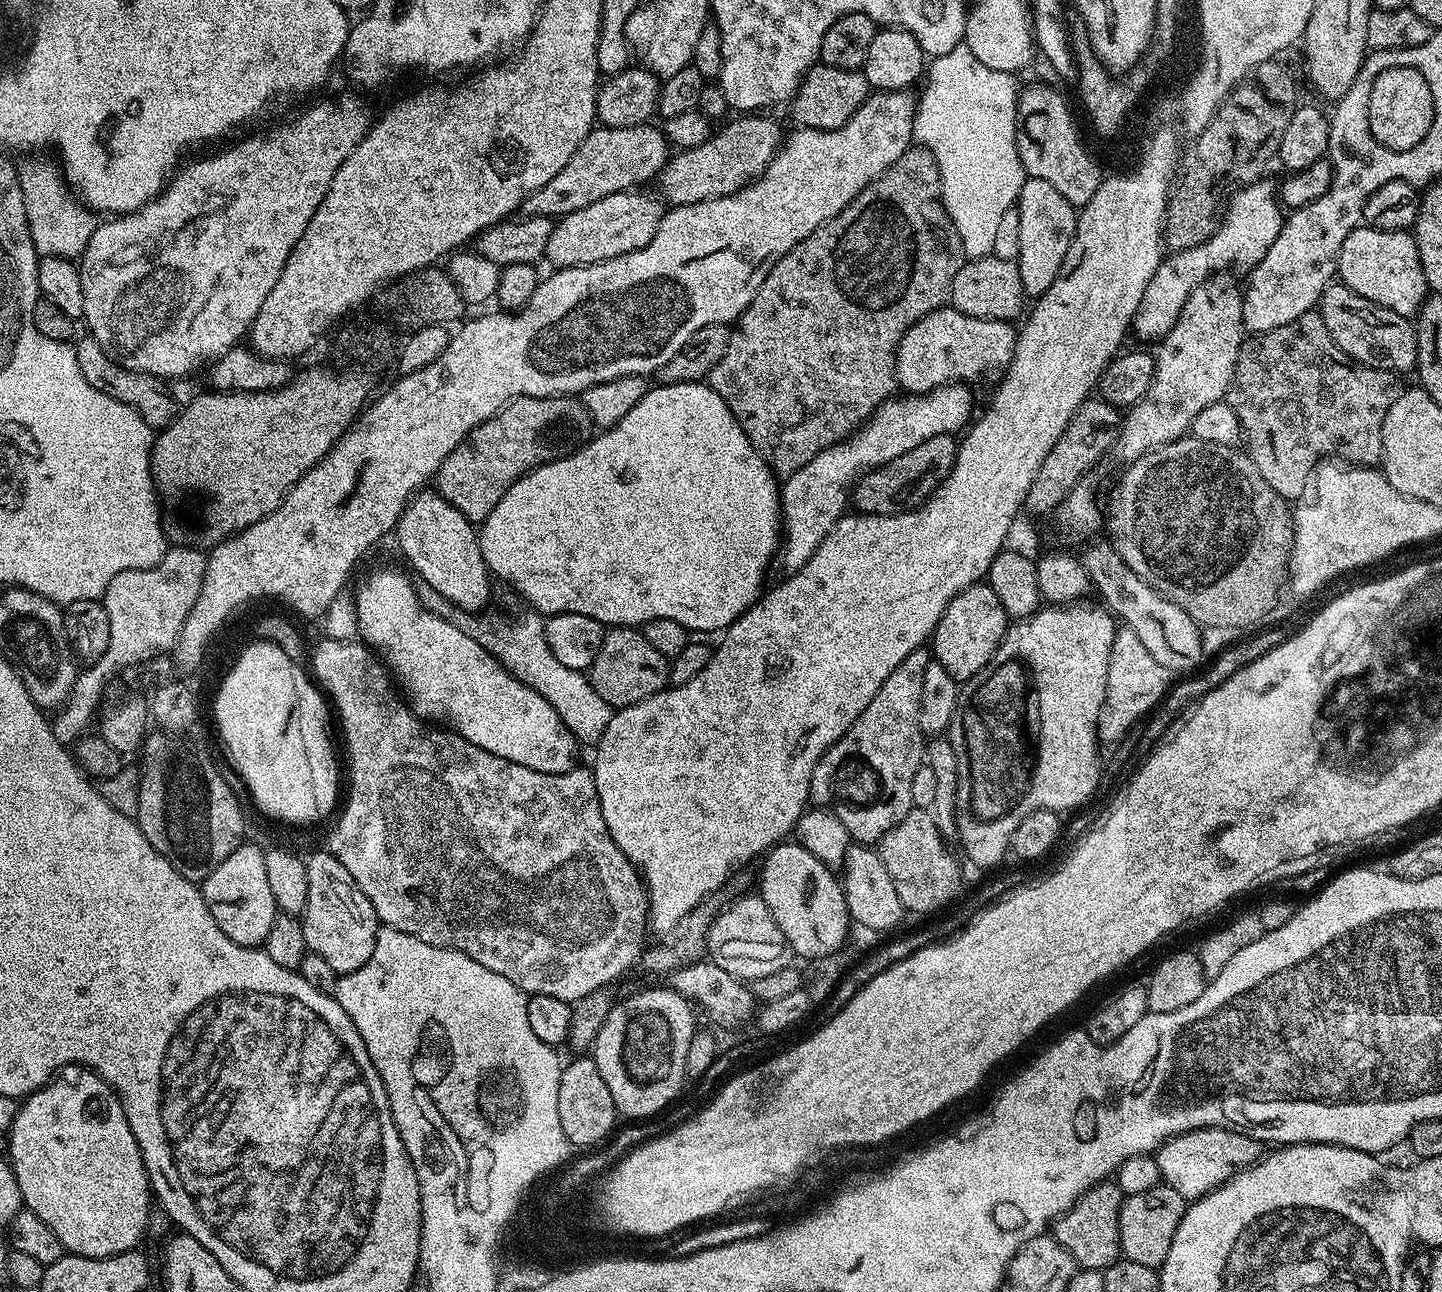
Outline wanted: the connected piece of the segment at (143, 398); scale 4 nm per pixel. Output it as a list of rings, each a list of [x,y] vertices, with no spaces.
[[[84,334],[84,337],[78,340],[74,344],[78,366],[82,366],[82,374],[86,377],[86,382],[94,386],[94,390],[102,390],[102,394],[110,394],[110,398],[130,406],[153,430],[169,428],[175,422],[178,403],[176,404],[171,390],[168,389],[171,387],[165,381],[158,376],[151,376],[138,370],[126,370],[105,352],[104,347],[91,334]]]

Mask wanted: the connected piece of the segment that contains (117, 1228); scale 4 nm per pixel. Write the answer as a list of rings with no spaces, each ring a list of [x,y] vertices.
[[[68,1064],[60,1069],[43,1088],[20,1104],[20,1112],[6,1140],[6,1155],[18,1178],[24,1207],[38,1214],[38,1218],[58,1234],[58,1242],[62,1242],[69,1253],[90,1258],[117,1256],[133,1251],[144,1232],[146,1236],[152,1204],[154,1208],[148,1171],[116,1091],[92,1069],[80,1064]]]

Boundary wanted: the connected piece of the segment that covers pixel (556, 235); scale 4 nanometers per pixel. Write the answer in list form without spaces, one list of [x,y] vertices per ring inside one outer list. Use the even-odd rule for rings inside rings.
[[[625,190],[615,192],[609,196],[598,198],[598,202],[590,202],[590,206],[582,206],[582,210],[574,210],[570,214],[559,217],[553,223],[550,242],[546,242],[544,256],[553,265],[553,269],[577,268],[583,264],[597,264],[610,258],[618,258],[627,252],[642,250],[654,238],[658,230],[660,220],[664,217],[666,211],[659,195],[644,192],[648,190]]]

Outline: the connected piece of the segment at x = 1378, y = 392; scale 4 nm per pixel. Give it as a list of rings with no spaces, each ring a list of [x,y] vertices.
[[[1313,310],[1294,318],[1294,322],[1286,322],[1286,326],[1278,326],[1274,330],[1257,332],[1249,335],[1244,341],[1238,354],[1238,362],[1234,366],[1234,378],[1228,387],[1226,402],[1238,414],[1240,431],[1242,433],[1243,443],[1246,445],[1248,457],[1258,466],[1258,474],[1270,486],[1283,496],[1285,501],[1292,502],[1299,498],[1305,490],[1305,487],[1312,475],[1313,468],[1316,467],[1321,458],[1339,458],[1347,460],[1353,466],[1376,466],[1380,464],[1380,455],[1382,454],[1382,422],[1390,410],[1392,403],[1400,397],[1402,384],[1399,384],[1397,373],[1387,372],[1381,368],[1371,368],[1365,364],[1357,364],[1355,360],[1349,358],[1341,348],[1336,345],[1334,338],[1330,338],[1330,330],[1326,330],[1326,322],[1322,322],[1319,311]]]

